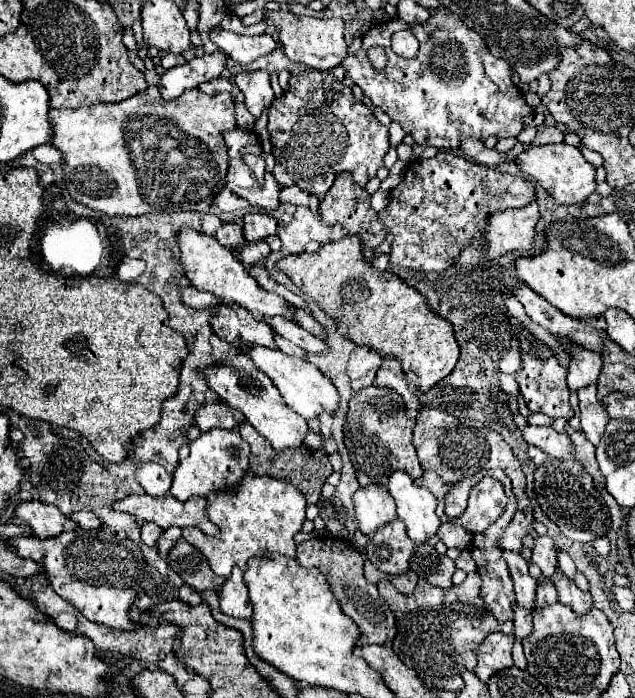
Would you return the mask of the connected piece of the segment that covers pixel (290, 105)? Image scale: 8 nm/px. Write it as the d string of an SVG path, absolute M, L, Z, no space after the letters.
M305 70L301 74L293 74L289 80L289 90L275 98L269 108L269 136L273 144L275 170L273 178L281 186L299 186L303 192L323 198L331 188L333 180L341 172L349 172L353 182L361 188L375 176L375 172L383 166L383 156L389 150L389 132L379 120L373 116L371 108L353 98L351 88L341 90L341 82L331 72Z

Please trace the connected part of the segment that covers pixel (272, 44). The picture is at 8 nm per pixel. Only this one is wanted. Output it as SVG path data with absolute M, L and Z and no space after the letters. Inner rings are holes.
M215 26L209 30L211 42L215 42L227 56L231 56L239 64L251 64L263 54L269 54L277 48L277 42L269 34L261 36L241 36L229 30L223 30L221 26Z

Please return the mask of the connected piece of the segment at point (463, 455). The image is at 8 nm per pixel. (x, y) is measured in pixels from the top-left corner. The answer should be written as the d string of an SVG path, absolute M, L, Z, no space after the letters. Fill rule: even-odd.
M449 376L445 380L439 380L429 392L423 392L419 398L423 402L423 408L421 408L421 412L417 416L417 424L413 428L413 440L441 440L441 442L437 442L437 448L427 446L427 454L439 454L439 458L447 458L447 456L451 456L451 458L449 458L449 466L441 468L439 478L417 478L415 484L431 490L437 496L436 514L441 522L447 522L445 494L453 488L453 484L457 484L465 476L471 476L479 470L489 470L489 468L493 468L493 464L497 464L497 468L505 470L505 474L511 478L513 494L517 498L517 512L515 512L513 520L509 522L509 526L505 528L505 532L501 532L501 540L497 540L497 542L501 544L503 550L519 552L521 538L529 532L529 526L533 526L533 508L525 494L525 474L521 472L521 462L515 458L509 444L499 436L499 432L481 424L481 420L467 418L467 406L469 406L467 398L471 398L471 396L463 396L463 392L449 392Z

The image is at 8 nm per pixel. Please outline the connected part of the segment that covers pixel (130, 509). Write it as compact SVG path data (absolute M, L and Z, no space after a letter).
M143 494L143 496L125 496L117 500L113 508L119 512L127 512L141 522L155 522L161 528L197 526L207 536L213 536L217 528L207 520L205 504L207 500L197 496L191 496L185 502L177 502L171 494L165 494L159 498Z

